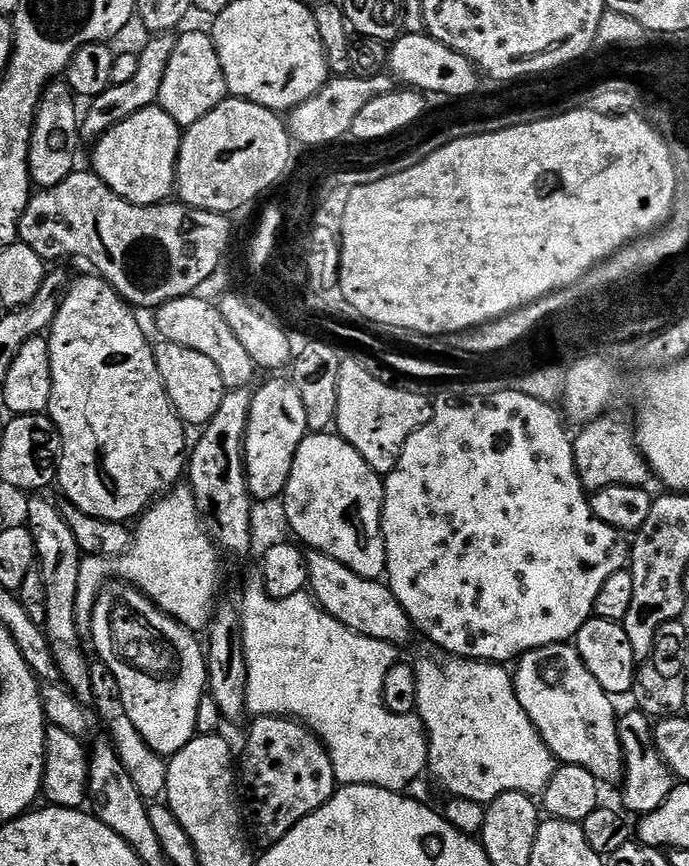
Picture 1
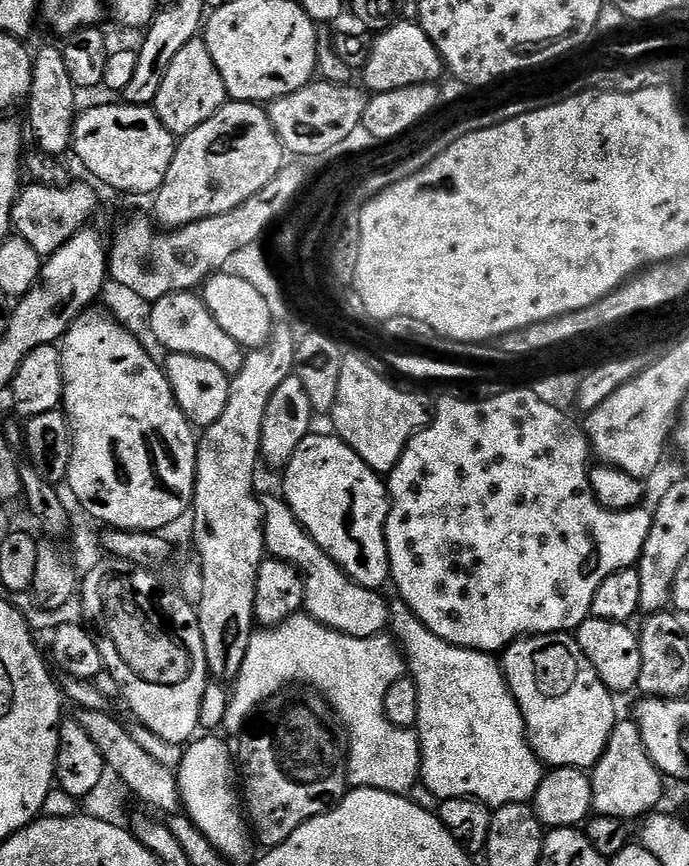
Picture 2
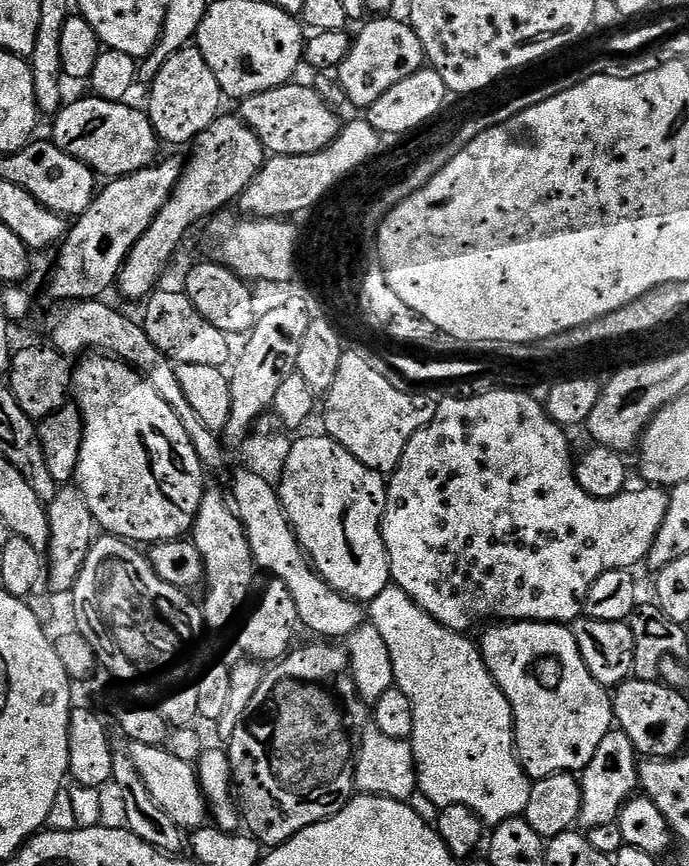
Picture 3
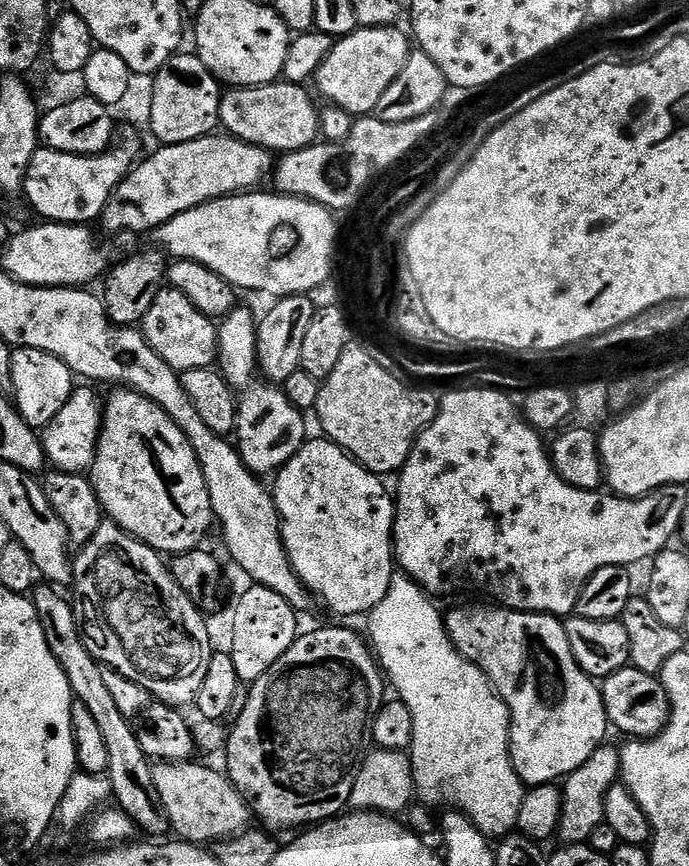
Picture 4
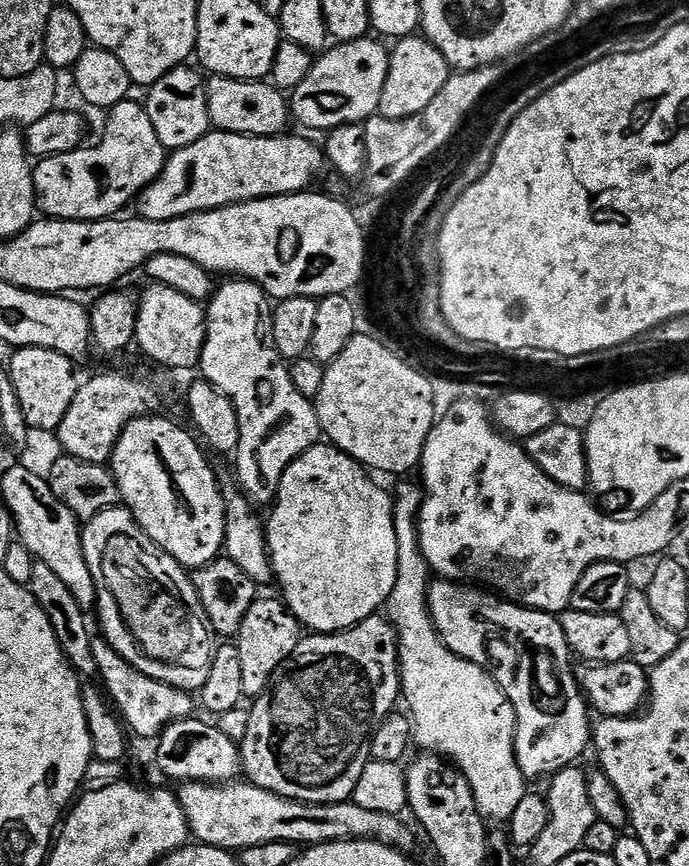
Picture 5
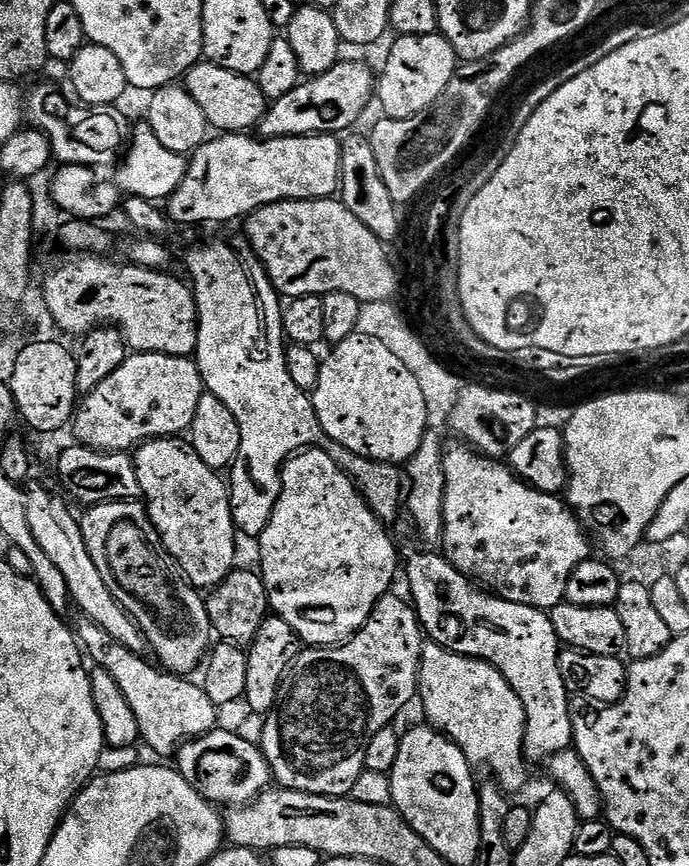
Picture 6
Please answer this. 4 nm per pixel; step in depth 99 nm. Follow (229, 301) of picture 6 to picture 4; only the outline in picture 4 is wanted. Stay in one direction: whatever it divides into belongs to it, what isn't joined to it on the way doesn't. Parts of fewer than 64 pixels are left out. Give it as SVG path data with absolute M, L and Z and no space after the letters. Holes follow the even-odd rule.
M243 306L233 308L229 316L218 324L220 346L218 349L218 368L224 373L230 385L238 393L236 410L236 431L234 440L240 456L247 468L259 476L271 475L279 471L290 458L304 445L304 416L301 409L294 407L286 398L283 387L263 379L255 380L256 362L256 325L257 317Z

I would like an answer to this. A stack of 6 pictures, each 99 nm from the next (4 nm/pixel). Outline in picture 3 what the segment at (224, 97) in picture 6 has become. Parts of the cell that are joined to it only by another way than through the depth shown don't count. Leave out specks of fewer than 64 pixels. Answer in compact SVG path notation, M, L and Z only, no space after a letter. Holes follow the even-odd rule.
M289 82L274 90L266 90L262 94L254 94L239 101L238 115L240 119L254 130L254 134L264 143L265 149L274 156L289 156L290 154L314 154L324 152L340 136L342 127L341 113L328 104L316 92L315 87Z

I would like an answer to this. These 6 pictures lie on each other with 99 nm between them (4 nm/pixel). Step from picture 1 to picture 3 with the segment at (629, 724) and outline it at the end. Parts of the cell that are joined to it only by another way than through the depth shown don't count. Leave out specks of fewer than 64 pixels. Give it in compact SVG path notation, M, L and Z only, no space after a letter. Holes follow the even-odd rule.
M613 730L606 734L606 738L602 738L594 758L590 758L590 762L578 776L582 790L582 810L578 821L581 829L587 830L619 821L624 804L637 795L640 788L640 766L634 742L630 742L624 732Z

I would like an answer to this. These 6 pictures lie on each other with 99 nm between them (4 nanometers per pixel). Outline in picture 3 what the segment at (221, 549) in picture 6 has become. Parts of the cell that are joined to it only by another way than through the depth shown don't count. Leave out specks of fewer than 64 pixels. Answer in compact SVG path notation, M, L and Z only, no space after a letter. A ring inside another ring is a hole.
M88 354L80 362L72 373L72 392L84 419L84 437L74 484L88 499L97 525L107 535L119 536L140 546L187 537L206 491L206 469L194 450L186 426L182 426L178 414L170 410L162 394L131 364L107 354Z

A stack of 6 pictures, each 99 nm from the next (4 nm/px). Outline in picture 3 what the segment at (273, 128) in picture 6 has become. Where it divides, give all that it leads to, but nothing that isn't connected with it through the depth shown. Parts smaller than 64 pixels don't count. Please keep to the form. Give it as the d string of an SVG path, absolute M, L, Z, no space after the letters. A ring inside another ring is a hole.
M392 18L372 19L354 36L338 64L338 79L342 90L346 90L348 104L360 110L367 110L371 104L378 102L378 98L382 98L382 94L386 94L386 90L390 90L390 86L398 86L402 78L410 78L410 74L419 72L426 64L422 42L418 42L418 34L414 34L411 23L388 20Z

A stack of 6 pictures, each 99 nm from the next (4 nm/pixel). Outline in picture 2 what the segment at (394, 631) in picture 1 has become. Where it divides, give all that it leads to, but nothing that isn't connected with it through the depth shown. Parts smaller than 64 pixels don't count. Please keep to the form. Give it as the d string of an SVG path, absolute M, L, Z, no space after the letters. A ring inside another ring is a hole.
M279 495L264 496L264 546L267 555L274 560L292 564L304 579L303 611L313 616L320 624L325 624L336 632L354 638L370 638L381 635L390 624L390 604L380 597L374 588L363 588L351 580L341 568L313 542L310 534L294 518L290 506Z

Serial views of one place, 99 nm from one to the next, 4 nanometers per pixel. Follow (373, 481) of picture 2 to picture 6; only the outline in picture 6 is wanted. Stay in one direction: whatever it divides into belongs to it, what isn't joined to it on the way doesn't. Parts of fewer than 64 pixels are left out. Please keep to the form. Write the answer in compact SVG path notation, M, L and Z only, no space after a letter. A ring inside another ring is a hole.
M313 446L305 451L299 451L297 454L285 461L281 471L281 496L278 498L277 505L274 506L273 516L270 518L268 525L258 537L260 543L260 565L258 571L268 595L269 609L275 615L282 617L288 625L296 631L297 637L308 646L335 646L348 637L353 636L359 628L368 620L368 616L374 610L374 606L383 596L389 595L392 579L396 576L396 544L388 537L389 529L383 520L379 520L373 512L372 507L365 502L352 479L345 474L330 458L328 452L320 451Z

